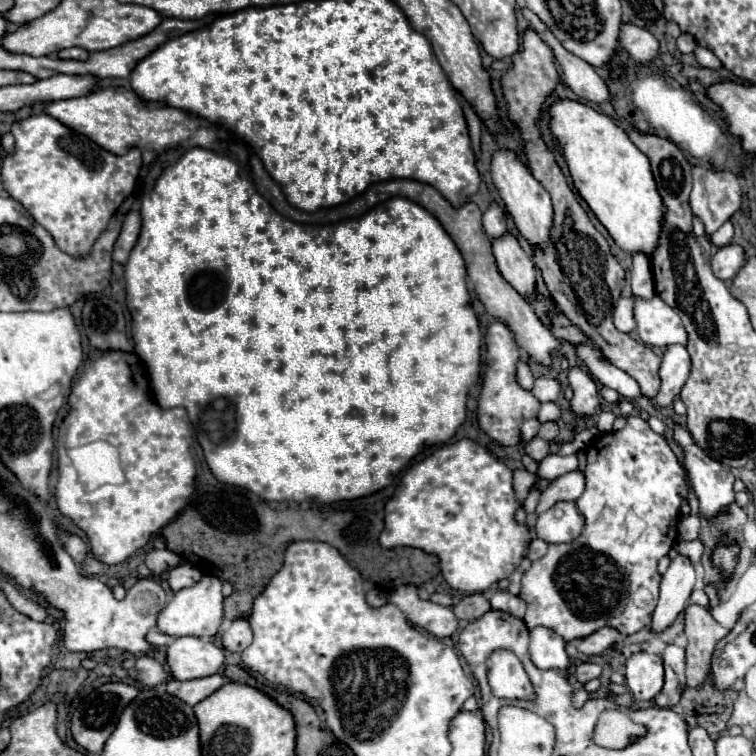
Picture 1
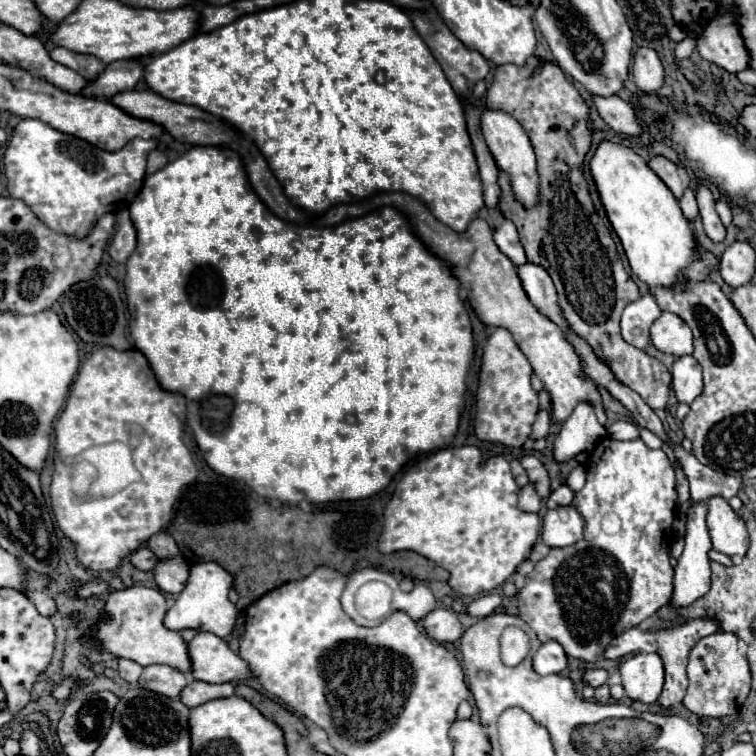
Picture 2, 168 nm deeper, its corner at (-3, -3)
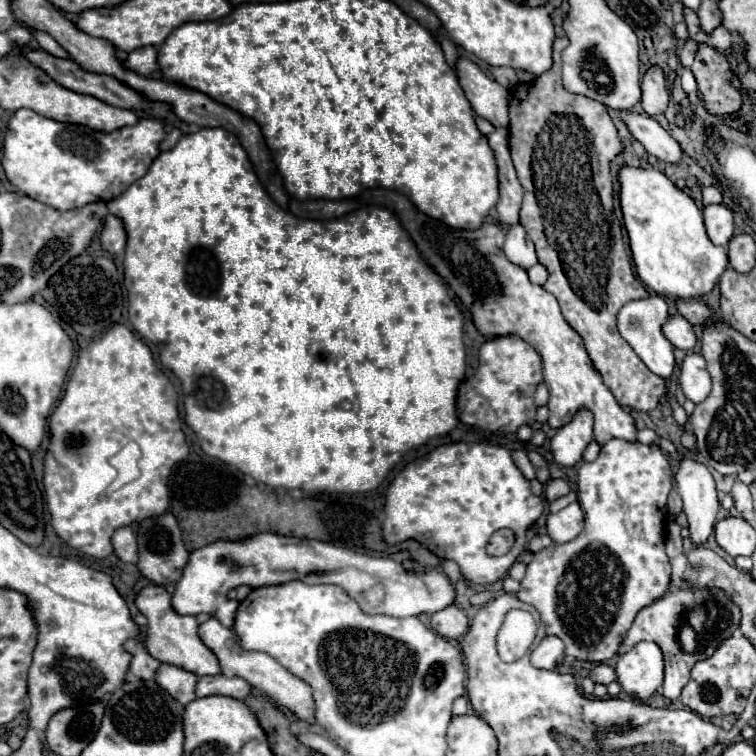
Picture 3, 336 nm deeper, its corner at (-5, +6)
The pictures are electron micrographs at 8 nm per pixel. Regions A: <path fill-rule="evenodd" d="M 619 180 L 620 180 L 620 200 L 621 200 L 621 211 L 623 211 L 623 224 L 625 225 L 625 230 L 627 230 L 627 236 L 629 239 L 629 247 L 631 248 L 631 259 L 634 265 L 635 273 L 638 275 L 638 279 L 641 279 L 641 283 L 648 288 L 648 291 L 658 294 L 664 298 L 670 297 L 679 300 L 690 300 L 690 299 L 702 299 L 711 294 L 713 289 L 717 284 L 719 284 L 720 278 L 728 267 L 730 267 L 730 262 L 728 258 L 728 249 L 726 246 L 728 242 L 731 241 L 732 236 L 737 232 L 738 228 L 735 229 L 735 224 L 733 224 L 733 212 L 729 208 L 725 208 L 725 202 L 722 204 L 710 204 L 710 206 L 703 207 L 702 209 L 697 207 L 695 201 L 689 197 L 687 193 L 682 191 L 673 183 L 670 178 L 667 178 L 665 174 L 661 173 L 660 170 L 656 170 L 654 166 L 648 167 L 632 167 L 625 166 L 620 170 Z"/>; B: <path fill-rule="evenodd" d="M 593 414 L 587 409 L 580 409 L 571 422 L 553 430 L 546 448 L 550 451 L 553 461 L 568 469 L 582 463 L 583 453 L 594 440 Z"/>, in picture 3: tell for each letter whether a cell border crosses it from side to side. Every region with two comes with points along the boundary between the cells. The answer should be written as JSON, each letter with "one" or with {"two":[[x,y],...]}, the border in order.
{"A":{"two":[[702,209],[701,213],[706,234],[716,245],[723,245],[725,247]]},"B":"one"}

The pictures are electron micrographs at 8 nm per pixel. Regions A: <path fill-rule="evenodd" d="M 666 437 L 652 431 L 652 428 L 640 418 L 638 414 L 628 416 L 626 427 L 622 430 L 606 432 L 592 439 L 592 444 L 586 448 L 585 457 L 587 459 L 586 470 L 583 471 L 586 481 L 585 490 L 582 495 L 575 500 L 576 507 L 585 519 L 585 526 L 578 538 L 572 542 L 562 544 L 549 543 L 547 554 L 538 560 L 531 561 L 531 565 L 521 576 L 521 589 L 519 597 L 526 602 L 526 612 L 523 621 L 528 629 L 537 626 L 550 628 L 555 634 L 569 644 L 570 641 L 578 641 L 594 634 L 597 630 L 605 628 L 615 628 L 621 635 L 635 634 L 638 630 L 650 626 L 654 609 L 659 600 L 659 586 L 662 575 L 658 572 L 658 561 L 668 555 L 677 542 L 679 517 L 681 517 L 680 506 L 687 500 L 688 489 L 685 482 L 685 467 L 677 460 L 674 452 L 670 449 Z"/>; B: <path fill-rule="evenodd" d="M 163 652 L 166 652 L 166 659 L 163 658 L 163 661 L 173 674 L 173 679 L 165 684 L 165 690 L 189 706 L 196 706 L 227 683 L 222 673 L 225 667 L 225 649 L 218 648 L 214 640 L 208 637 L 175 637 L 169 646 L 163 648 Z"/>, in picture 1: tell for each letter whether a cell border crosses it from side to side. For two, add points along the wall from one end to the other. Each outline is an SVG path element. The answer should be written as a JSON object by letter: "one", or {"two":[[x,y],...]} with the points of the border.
{"A":"one","B":{"two":[[221,672],[187,680],[173,679]]}}

